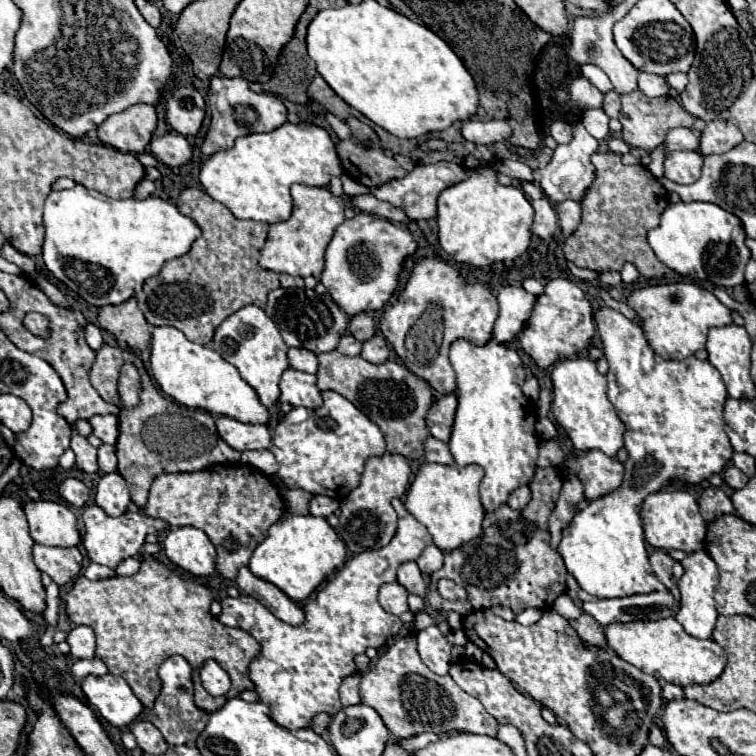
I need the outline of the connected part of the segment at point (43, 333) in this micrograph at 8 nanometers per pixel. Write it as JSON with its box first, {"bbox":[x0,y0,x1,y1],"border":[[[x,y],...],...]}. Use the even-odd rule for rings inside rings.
{"bbox":[24,312,50,338],"border":[[[28,312],[24,316],[24,328],[28,328],[32,334],[36,334],[40,338],[46,338],[50,334],[48,318],[44,314],[38,314],[38,312]]]}

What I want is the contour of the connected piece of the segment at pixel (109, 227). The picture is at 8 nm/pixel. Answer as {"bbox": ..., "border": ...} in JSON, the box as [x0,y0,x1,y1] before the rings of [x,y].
{"bbox":[42,184,202,308],"border":[[[76,184],[72,190],[58,190],[48,194],[44,204],[44,228],[46,236],[42,258],[50,274],[54,274],[88,304],[98,308],[126,302],[130,296],[134,296],[135,288],[143,288],[150,276],[160,272],[164,262],[186,254],[192,242],[202,234],[200,228],[188,216],[180,214],[172,202],[166,202],[158,196],[150,196],[146,200],[114,200],[82,184]]]}

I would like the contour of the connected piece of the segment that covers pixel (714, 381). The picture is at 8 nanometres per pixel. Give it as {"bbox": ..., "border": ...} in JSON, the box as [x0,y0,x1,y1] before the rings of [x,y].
{"bbox":[558,306,734,598],"border":[[[608,306],[598,308],[594,312],[594,324],[604,346],[604,356],[610,364],[608,398],[618,418],[626,426],[624,444],[630,456],[624,464],[626,476],[622,486],[612,494],[592,500],[584,510],[580,510],[572,518],[572,522],[564,528],[564,538],[558,546],[558,554],[562,556],[566,570],[576,578],[578,586],[596,598],[624,598],[628,594],[650,594],[656,590],[666,590],[666,586],[652,574],[642,520],[636,508],[648,494],[666,488],[668,480],[680,478],[688,484],[698,484],[708,480],[712,474],[724,470],[734,452],[724,432],[722,416],[728,392],[720,378],[720,372],[708,360],[698,360],[694,356],[686,360],[664,360],[658,354],[654,354],[642,334],[642,328],[618,310],[612,310]]]}

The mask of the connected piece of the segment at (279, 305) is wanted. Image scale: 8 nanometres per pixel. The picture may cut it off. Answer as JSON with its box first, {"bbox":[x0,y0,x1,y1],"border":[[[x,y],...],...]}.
{"bbox":[266,288,348,354],"border":[[[278,288],[268,294],[268,304],[266,304],[266,314],[276,322],[280,328],[280,334],[284,342],[292,348],[306,348],[312,350],[314,354],[320,352],[330,352],[338,346],[338,340],[346,334],[348,328],[348,314],[336,306],[336,302],[330,298],[330,294],[306,294],[306,290],[298,288]]]}

